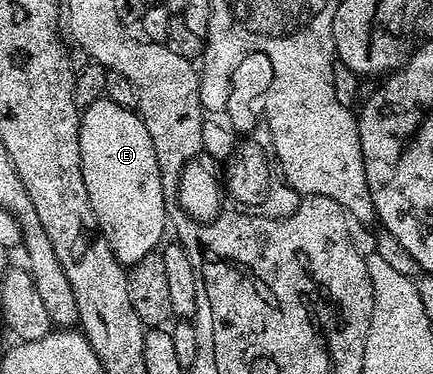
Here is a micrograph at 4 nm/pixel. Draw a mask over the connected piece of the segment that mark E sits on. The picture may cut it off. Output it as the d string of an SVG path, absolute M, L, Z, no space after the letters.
M104 98L88 104L80 113L80 117L79 158L83 166L83 182L87 186L87 198L91 198L91 210L117 261L123 266L138 264L140 260L147 258L147 254L158 251L159 245L166 239L165 228L167 232L167 220L165 224L167 193L161 181L161 171L155 146L151 142L151 134L134 109L124 108Z

